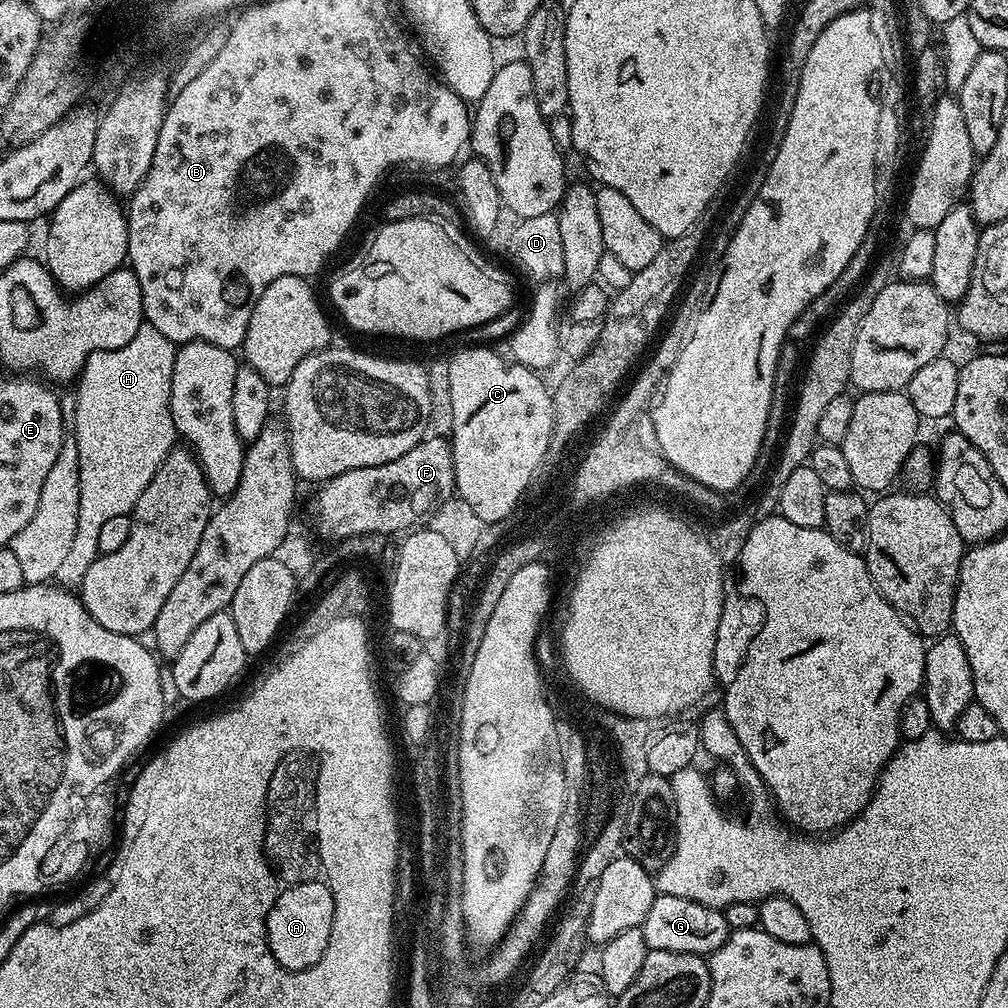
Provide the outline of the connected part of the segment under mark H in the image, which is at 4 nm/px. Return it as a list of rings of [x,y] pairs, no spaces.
[[[144,322],[126,346],[119,346],[118,350],[91,352],[86,358],[74,389],[78,442],[78,530],[54,577],[57,585],[79,585],[81,576],[90,570],[90,562],[100,555],[98,534],[102,525],[110,518],[131,514],[138,498],[142,498],[142,490],[150,486],[150,478],[158,474],[158,466],[162,466],[164,459],[177,447],[178,437],[170,410],[170,378],[174,374],[176,349],[177,345],[172,344],[166,334],[158,334],[152,324]]]

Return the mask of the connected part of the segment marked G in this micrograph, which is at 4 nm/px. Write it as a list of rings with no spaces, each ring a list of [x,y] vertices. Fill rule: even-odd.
[[[657,895],[642,925],[649,950],[674,950],[682,954],[694,954],[705,958],[717,952],[728,940],[730,931],[723,911],[690,898]]]

